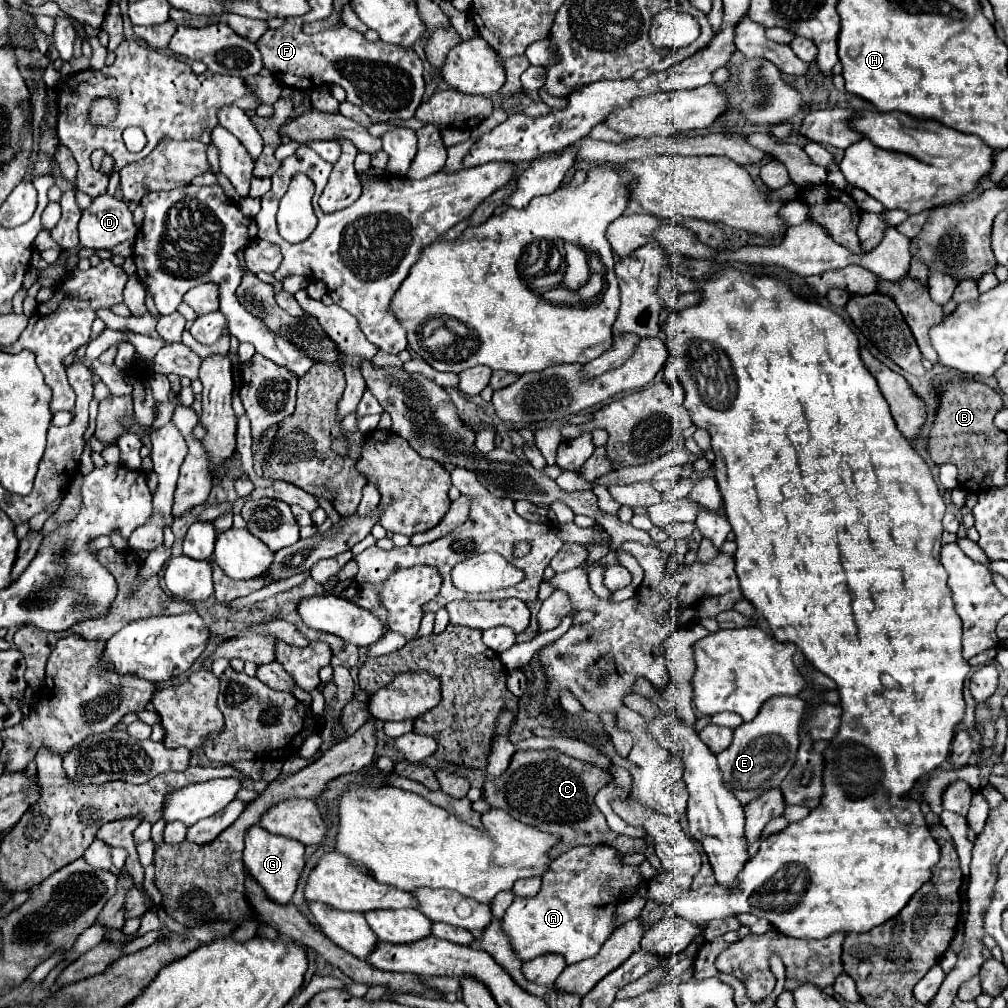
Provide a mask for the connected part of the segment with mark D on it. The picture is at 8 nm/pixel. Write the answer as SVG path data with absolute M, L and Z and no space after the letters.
M108 193L96 197L78 223L80 247L90 249L112 249L118 243L132 241L136 231L128 205Z

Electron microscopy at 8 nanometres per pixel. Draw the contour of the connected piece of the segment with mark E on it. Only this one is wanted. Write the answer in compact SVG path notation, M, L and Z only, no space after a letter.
M772 697L766 703L754 721L744 723L734 729L734 739L728 749L718 753L718 765L724 775L726 787L740 799L748 803L754 797L766 793L770 787L778 787L794 765L798 751L798 729L804 715L806 701L800 697Z

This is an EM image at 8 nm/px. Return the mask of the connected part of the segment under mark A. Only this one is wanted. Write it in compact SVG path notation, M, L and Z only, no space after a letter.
M590 845L574 847L552 861L548 873L542 879L542 889L536 897L530 897L530 899L516 897L514 899L514 903L508 907L508 911L502 919L504 921L502 929L510 937L510 943L522 961L530 961L544 953L558 953L566 959L568 965L590 959L600 951L602 943L614 931L616 907L628 899L632 899L636 885L640 885L640 881L644 881L644 879L640 877L638 867L624 865L622 855L618 855L618 851L614 851L612 847L590 847Z

